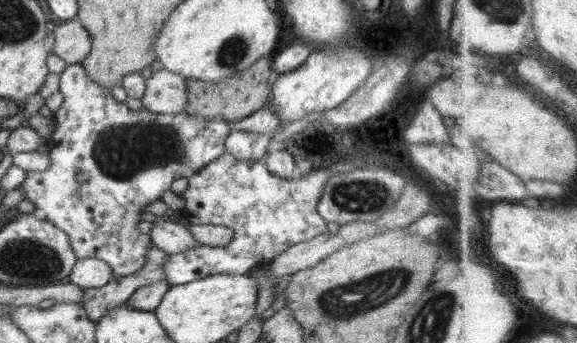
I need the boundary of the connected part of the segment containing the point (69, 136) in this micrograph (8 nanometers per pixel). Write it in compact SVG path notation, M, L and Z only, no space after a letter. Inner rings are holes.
M81 63L68 65L60 76L59 91L64 96L64 100L60 108L54 112L53 118L57 124L57 129L55 133L51 134L51 140L56 141L56 145L49 150L49 159L51 159L51 164L45 172L31 172L27 171L27 176L25 176L25 182L19 186L17 189L22 189L24 192L24 198L30 200L35 205L35 212L42 215L45 219L53 222L57 225L58 229L61 229L63 232L67 233L67 236L70 240L70 245L72 246L73 252L78 259L97 257L105 261L111 267L113 271L113 276L127 276L133 274L133 272L141 269L145 261L148 260L147 251L149 247L153 247L153 240L151 239L150 234L142 233L137 224L143 221L141 213L145 212L146 206L155 202L155 200L161 199L163 193L166 190L171 188L173 181L177 178L189 178L193 174L197 174L201 168L203 168L209 162L217 160L219 156L225 154L225 139L227 135L233 130L231 129L231 124L223 119L211 119L203 116L191 116L185 112L168 115L168 114L157 114L151 112L147 109L141 110L131 110L124 102L117 101L111 91L97 82L89 79L85 69ZM77 172L83 172L85 174L85 183L84 184L75 184L75 176Z

